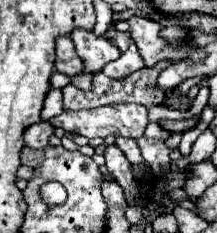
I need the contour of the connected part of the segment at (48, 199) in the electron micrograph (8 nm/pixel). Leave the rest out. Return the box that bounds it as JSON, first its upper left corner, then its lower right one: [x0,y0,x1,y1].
[41,183,65,205]

